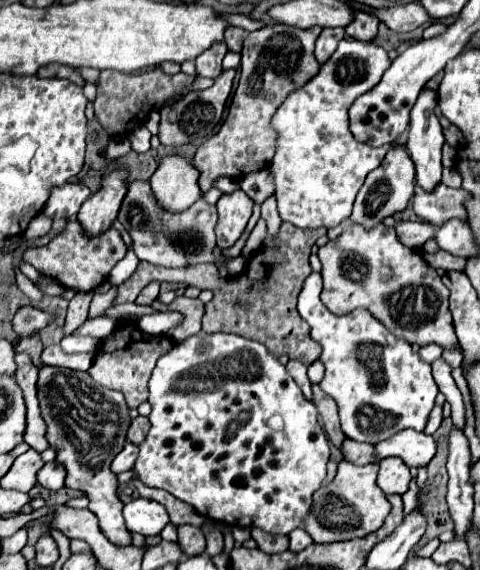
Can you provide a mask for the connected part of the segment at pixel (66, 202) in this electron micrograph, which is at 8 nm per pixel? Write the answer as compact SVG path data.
M83 182L63 184L63 186L51 190L51 196L49 196L43 212L45 212L51 220L75 216L75 214L79 212L81 204L83 204L89 196L91 196L91 190L89 190Z

